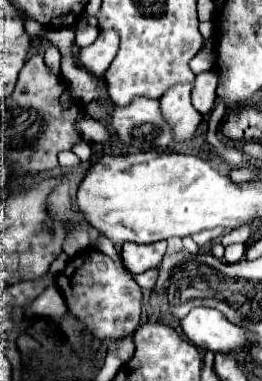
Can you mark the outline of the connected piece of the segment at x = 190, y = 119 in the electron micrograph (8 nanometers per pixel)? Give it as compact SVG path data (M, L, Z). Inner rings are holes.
M191 82L175 84L161 98L163 116L171 122L177 142L191 140L201 122L201 114L191 104L191 90Z

